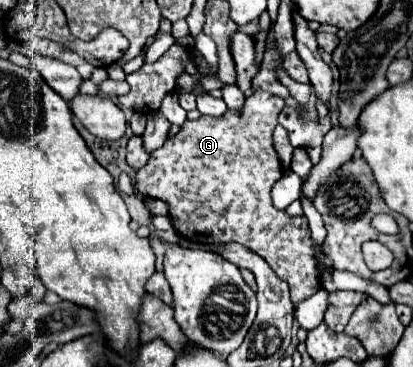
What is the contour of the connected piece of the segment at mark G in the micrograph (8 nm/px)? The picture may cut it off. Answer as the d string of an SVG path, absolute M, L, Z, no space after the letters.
M255 91L247 97L241 113L227 111L221 117L201 115L197 121L187 121L181 131L167 139L167 143L149 157L147 165L137 171L135 187L153 199L161 199L169 205L169 215L175 231L203 245L221 245L221 243L241 243L247 249L261 255L269 267L289 283L293 303L299 303L321 287L319 281L319 261L317 261L317 245L311 239L311 229L307 225L305 215L291 217L285 211L273 207L271 187L281 179L283 169L281 161L273 149L273 129L277 127L277 117L285 101L273 93Z

